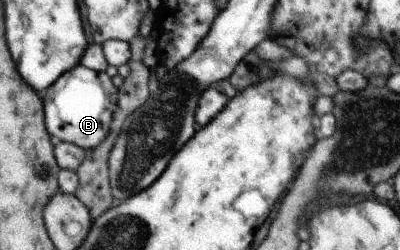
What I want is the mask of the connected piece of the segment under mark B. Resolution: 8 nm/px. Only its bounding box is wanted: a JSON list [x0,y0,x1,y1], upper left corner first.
[44,63,119,151]

